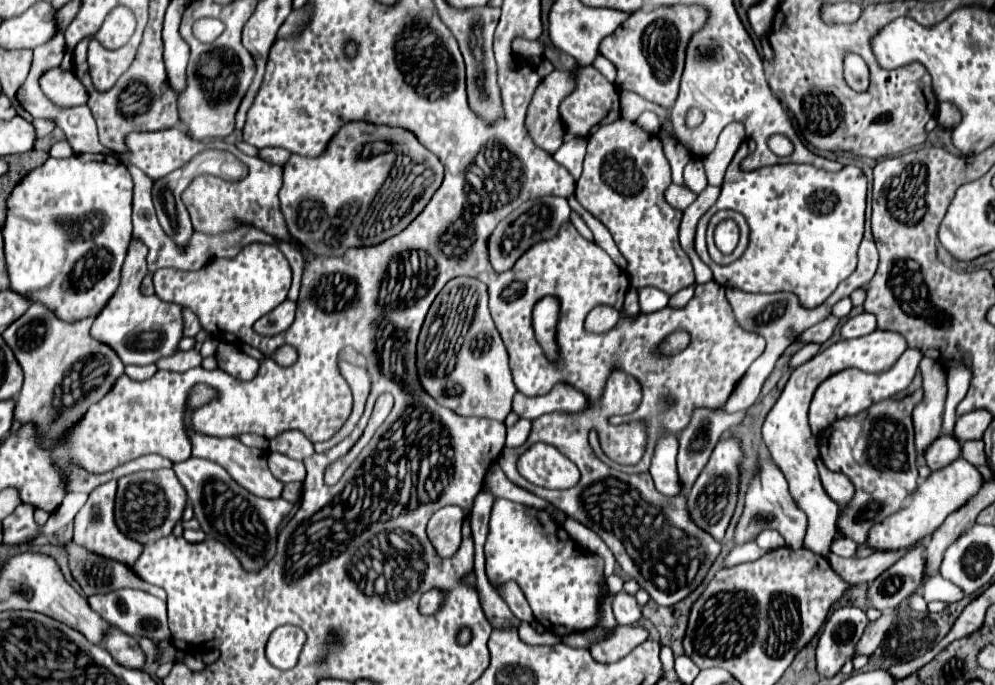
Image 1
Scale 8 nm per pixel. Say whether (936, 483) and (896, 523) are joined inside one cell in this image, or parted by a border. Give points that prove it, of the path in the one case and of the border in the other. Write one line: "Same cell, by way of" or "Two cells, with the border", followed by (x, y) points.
Same cell, by way of (919, 507)

